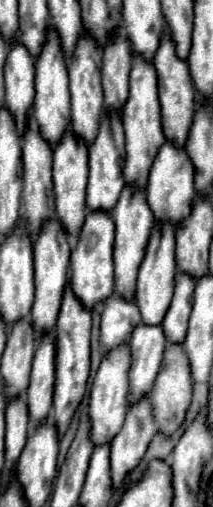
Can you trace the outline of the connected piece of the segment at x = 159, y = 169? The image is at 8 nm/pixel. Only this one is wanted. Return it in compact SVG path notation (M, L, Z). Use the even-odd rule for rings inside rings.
M165 140L165 144L157 150L157 156L149 170L147 180L147 202L151 204L151 210L155 212L155 220L171 220L179 222L183 216L187 216L187 208L191 208L191 200L197 196L197 190L193 186L193 162L187 156L185 148L175 146L171 140Z

